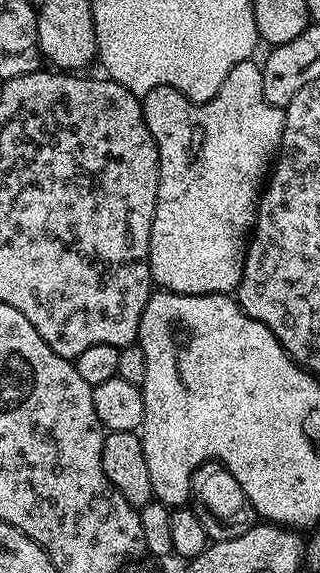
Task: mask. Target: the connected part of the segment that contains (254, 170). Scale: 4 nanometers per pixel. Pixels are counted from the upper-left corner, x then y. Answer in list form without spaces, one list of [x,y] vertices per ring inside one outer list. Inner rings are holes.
[[[254,59],[241,62],[229,70],[225,82],[221,82],[219,93],[211,100],[203,104],[196,104],[185,94],[181,94],[176,88],[169,86],[157,86],[149,90],[141,97],[145,122],[149,126],[149,134],[153,134],[157,154],[159,155],[159,181],[157,182],[157,206],[153,214],[153,226],[149,238],[149,266],[151,267],[151,278],[156,285],[159,284],[164,293],[176,296],[208,296],[209,294],[231,294],[238,289],[243,281],[243,259],[247,256],[247,245],[253,235],[255,226],[255,213],[259,210],[259,198],[265,187],[265,181],[273,167],[279,151],[279,144],[283,140],[285,127],[284,109],[273,106],[265,98],[263,89],[263,70]]]

